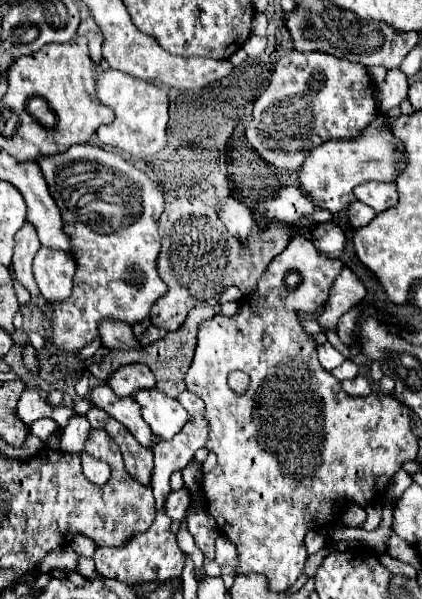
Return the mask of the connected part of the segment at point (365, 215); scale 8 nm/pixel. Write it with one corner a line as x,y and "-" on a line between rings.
359,200
349,206
349,222
351,222
351,226
353,226
355,230
357,230
357,228
363,228
363,226
369,224
373,218
375,218
375,212
373,212
371,206
365,206
365,204
359,202

